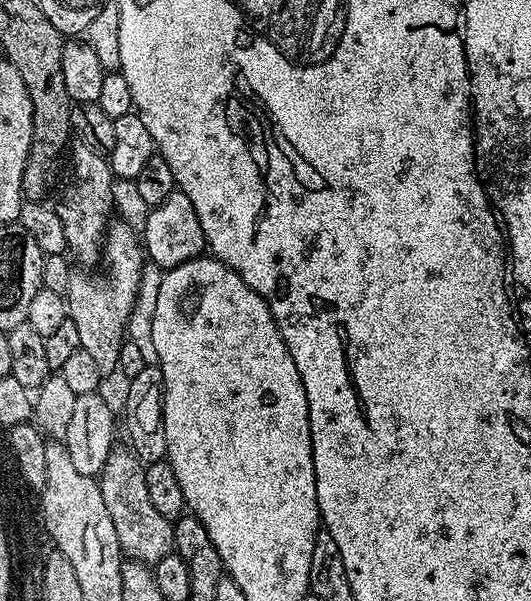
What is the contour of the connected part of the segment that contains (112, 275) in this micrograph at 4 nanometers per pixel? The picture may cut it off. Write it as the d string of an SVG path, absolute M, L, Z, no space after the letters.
M121 220L113 221L111 225L108 226L107 234L105 234L104 236L103 249L102 249L102 262L103 265L106 264L108 265L108 267L105 268L104 274L100 276L96 274L90 274L94 272L82 272L86 274L80 274L80 272L74 272L70 276L70 288L68 289L68 293L66 295L66 301L68 304L68 318L70 320L74 320L74 324L78 331L78 340L80 341L80 349L87 352L88 355L90 355L90 357L93 358L94 364L98 364L98 368L100 369L101 375L108 376L108 373L110 373L111 370L115 371L118 367L118 352L122 348L122 344L124 343L124 341L126 341L126 331L128 329L128 317L131 314L132 305L134 305L135 303L135 296L136 293L138 292L140 273L143 270L144 265L146 263L146 254L145 251L142 249L141 243L138 241L137 231L133 230L131 227L129 227L126 223L124 223Z

